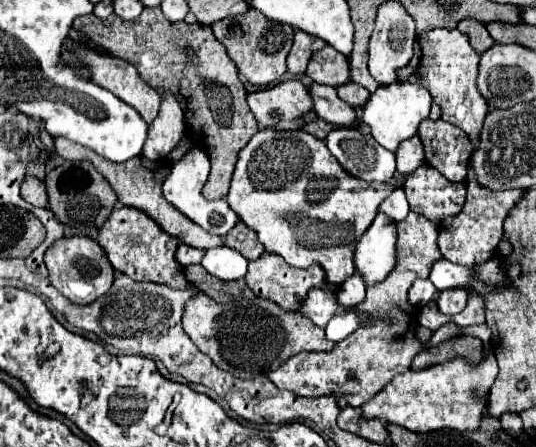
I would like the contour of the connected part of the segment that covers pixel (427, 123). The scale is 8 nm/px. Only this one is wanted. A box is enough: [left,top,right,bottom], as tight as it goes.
[417,119,473,181]

